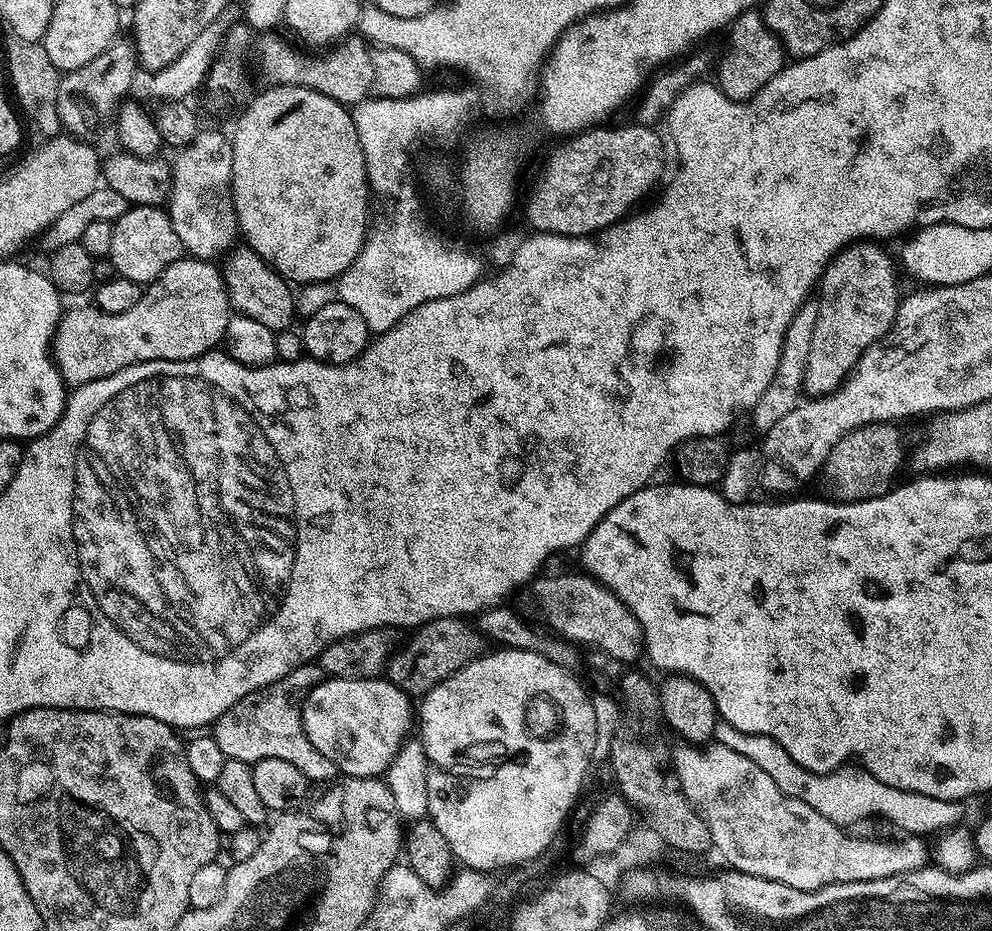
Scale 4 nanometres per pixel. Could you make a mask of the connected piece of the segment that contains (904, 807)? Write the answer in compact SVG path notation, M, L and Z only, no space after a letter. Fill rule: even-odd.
M723 722L717 723L714 740L715 743L730 746L730 750L738 750L738 754L750 758L750 762L754 762L758 770L764 770L770 775L779 790L806 802L807 806L812 806L823 817L838 825L849 826L848 824L856 824L859 820L868 820L871 816L881 816L894 827L901 828L901 833L909 837L926 838L930 832L942 834L961 823L961 805L957 801L939 800L926 794L886 786L878 782L878 778L874 778L874 774L870 774L863 766L841 766L832 772L807 772L802 766L798 766L798 762L794 762L794 758L790 758L790 754L786 754L786 750L782 750L782 746L778 746L778 742L774 742L774 738L746 734L733 724Z

